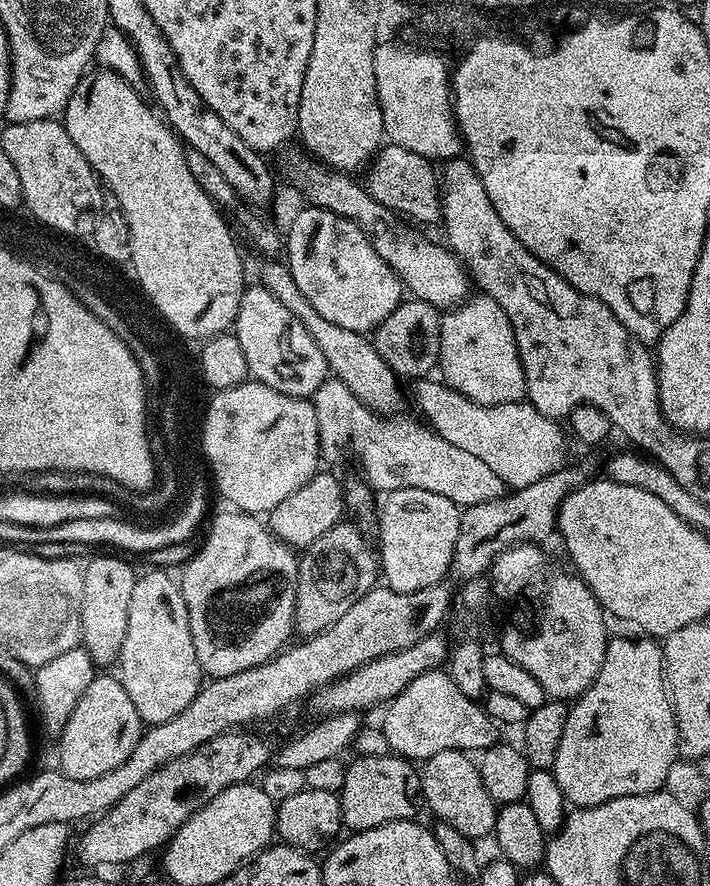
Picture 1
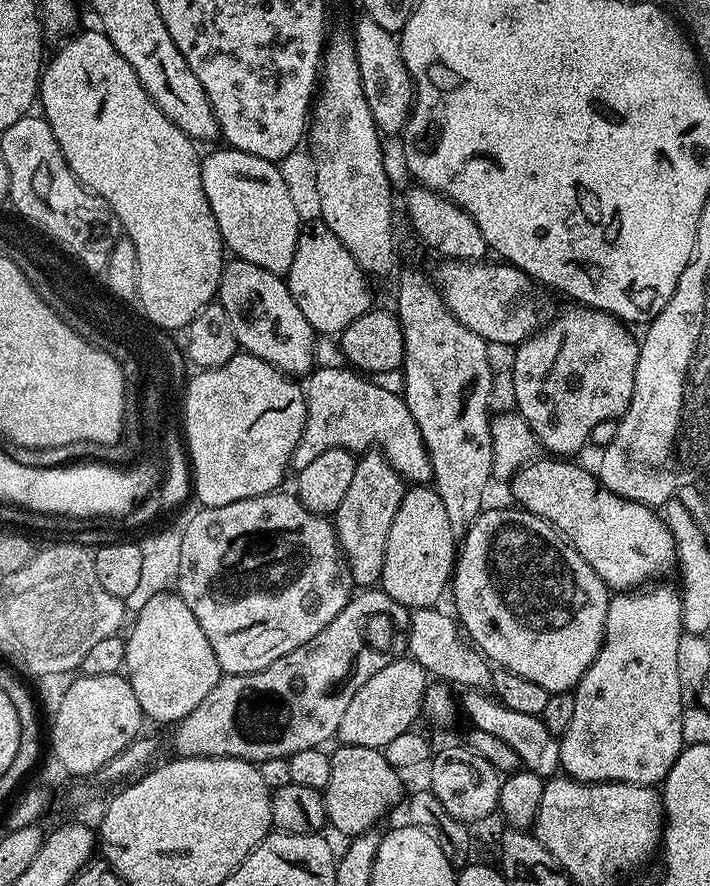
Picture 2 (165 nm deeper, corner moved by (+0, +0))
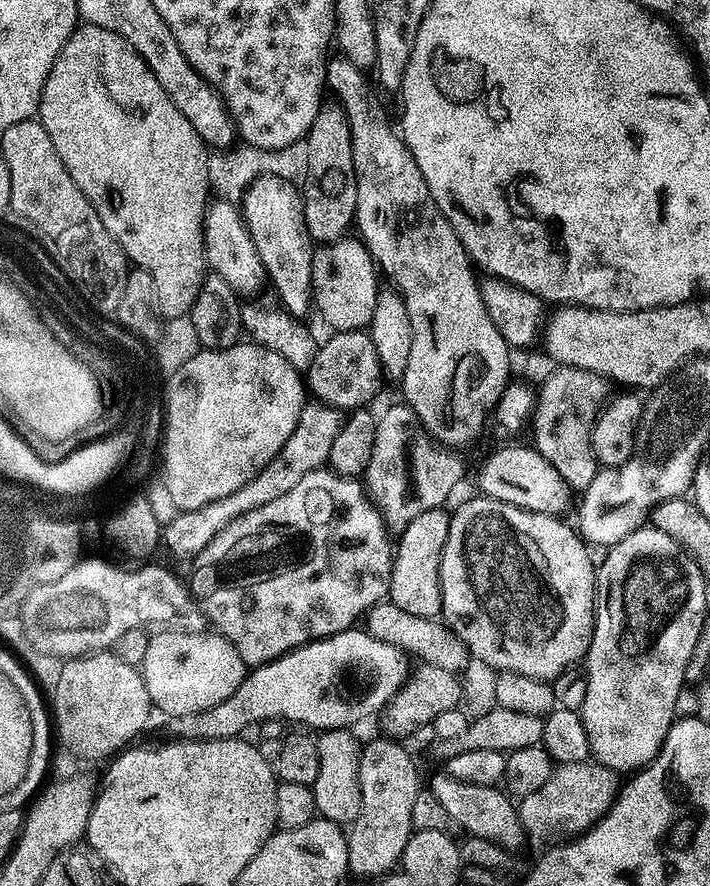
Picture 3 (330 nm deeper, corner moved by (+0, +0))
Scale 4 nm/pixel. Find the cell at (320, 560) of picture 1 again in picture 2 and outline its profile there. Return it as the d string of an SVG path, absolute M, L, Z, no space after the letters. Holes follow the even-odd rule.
M369 450L357 459L354 479L350 481L346 495L342 497L342 506L338 506L338 510L334 514L336 540L340 544L347 571L348 568L352 571L350 573L351 579L357 585L372 586L379 581L386 558L386 542L390 534L390 522L394 522L394 514L398 514L398 506L402 502L405 491L406 481L404 477L398 474L398 470L394 470L394 466L384 457L383 452Z

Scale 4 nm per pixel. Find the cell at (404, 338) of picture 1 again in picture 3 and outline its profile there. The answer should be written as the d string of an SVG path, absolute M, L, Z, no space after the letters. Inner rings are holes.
M333 331L328 341L321 343L313 365L306 371L306 388L314 392L321 401L327 402L341 410L360 410L375 398L380 392L380 383L386 380L384 367L380 365L378 350L374 350L374 342L367 331L338 332Z

